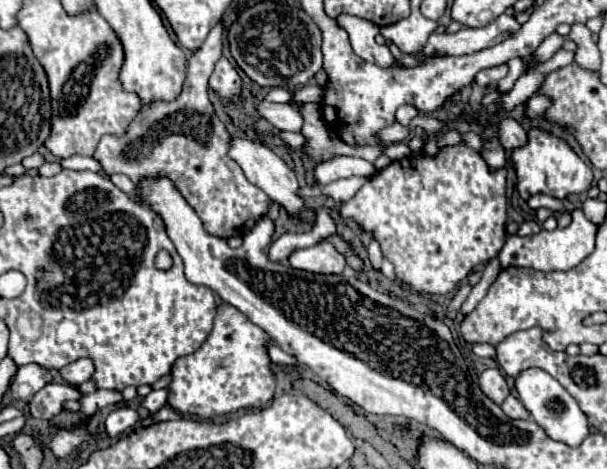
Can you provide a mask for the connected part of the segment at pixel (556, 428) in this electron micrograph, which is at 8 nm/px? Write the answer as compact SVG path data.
M536 368L524 370L516 378L516 390L518 390L520 402L526 406L526 410L532 414L532 418L546 430L546 434L550 438L560 440L568 446L580 446L584 442L584 438L590 434L588 418L580 410L578 402L562 388L562 384L558 380L554 380L544 370L536 370Z

